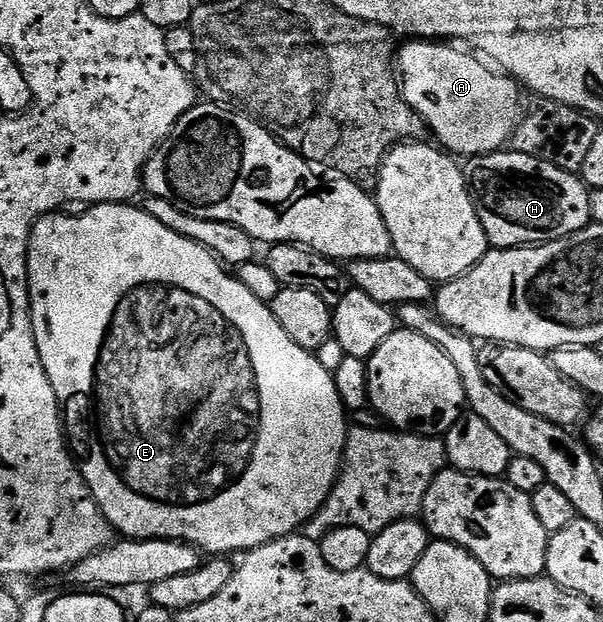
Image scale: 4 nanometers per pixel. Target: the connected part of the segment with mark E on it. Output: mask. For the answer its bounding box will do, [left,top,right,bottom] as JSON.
[27,203,349,554]

